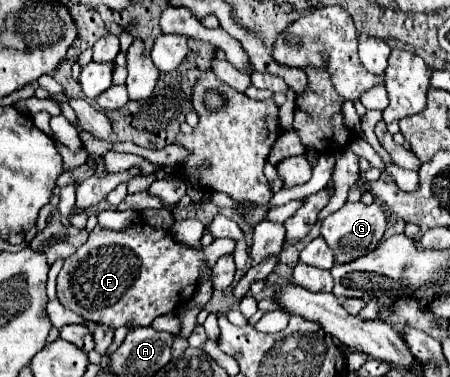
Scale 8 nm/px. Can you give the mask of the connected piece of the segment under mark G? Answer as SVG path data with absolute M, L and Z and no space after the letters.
M346 202L340 210L330 214L322 222L322 238L334 252L336 264L348 264L352 260L372 252L378 246L378 242L382 240L384 230L386 230L386 216L382 212L382 206L378 206L378 204L364 206L362 202L356 202L356 204Z

